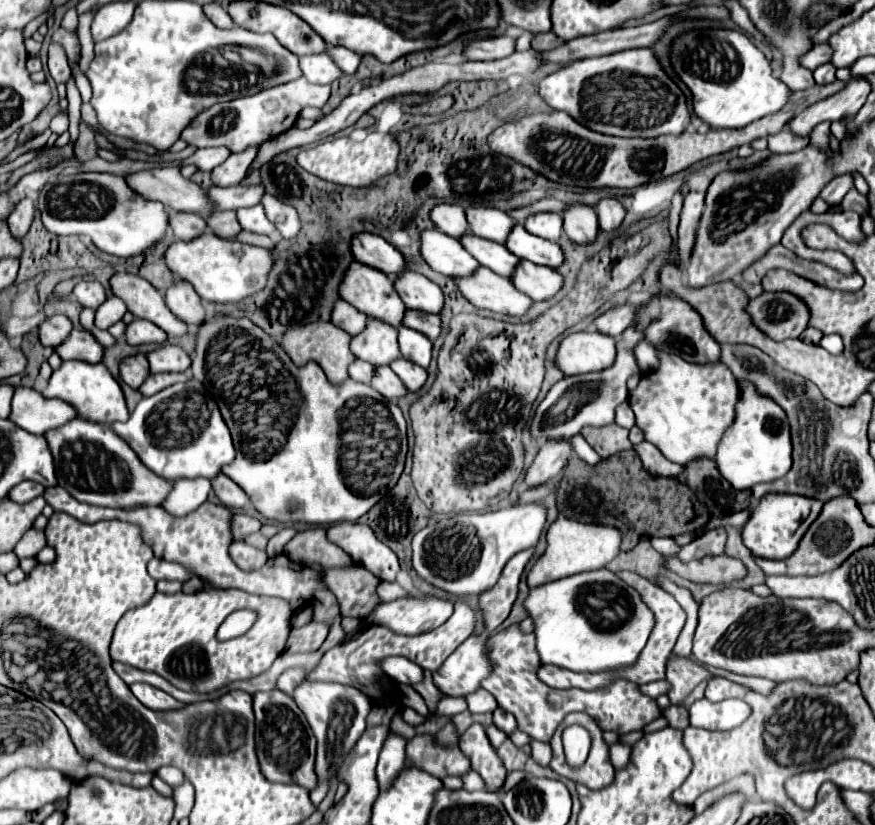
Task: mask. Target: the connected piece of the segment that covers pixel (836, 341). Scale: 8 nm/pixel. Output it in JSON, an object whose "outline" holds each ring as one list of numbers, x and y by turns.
{"outline":[[836,334,822,336,822,340,820,340,820,346,822,346,824,350,830,350,830,354,842,354,842,350,844,350,842,338,840,338,840,336,836,336]]}

